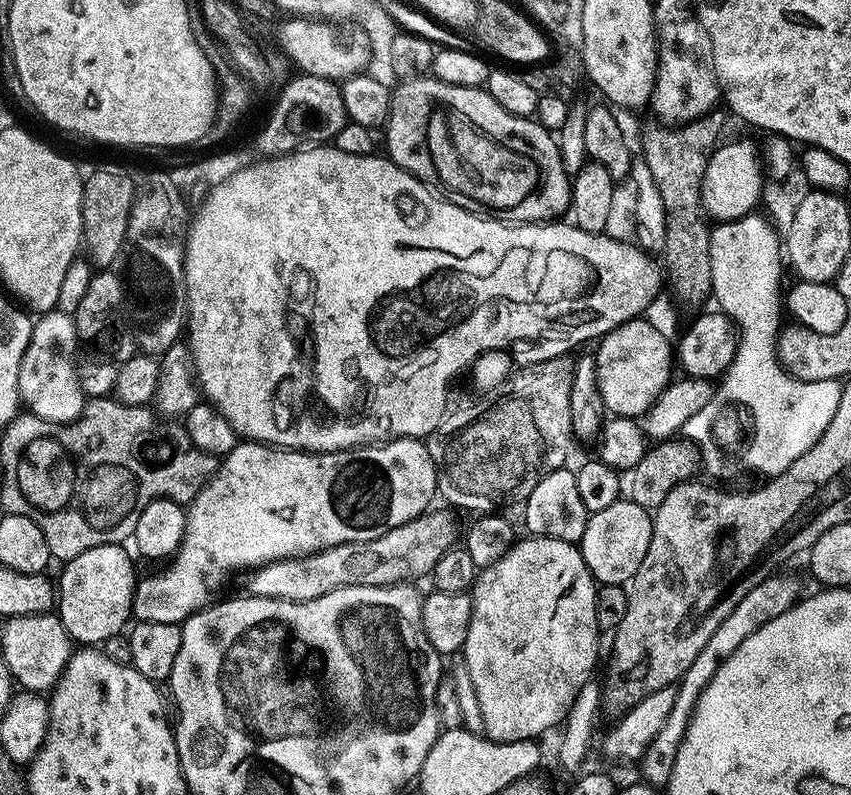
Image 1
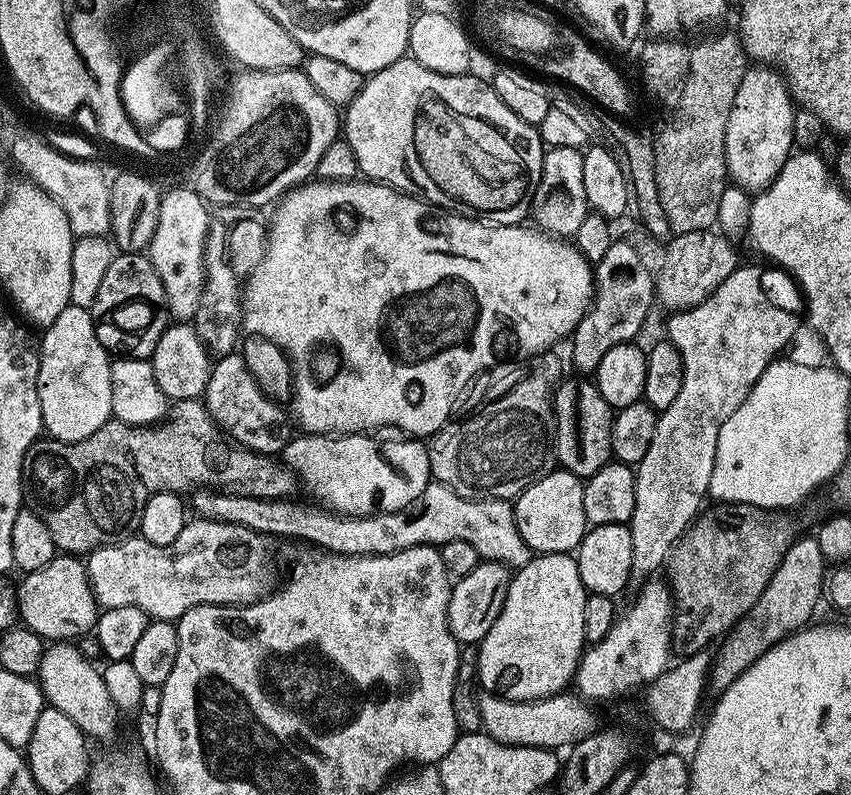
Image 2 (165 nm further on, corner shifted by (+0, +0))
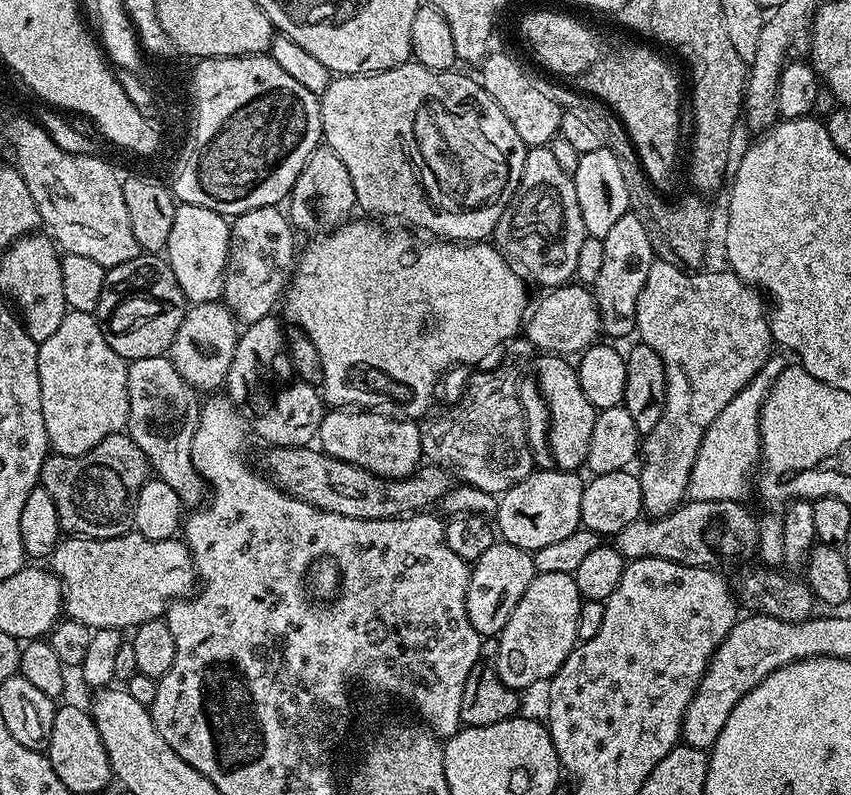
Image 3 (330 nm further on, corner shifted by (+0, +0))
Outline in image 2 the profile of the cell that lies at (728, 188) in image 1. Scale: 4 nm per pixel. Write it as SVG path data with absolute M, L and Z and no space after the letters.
M754 66L745 71L726 122L724 161L731 183L747 194L765 191L792 154L796 110L787 83L777 71Z

